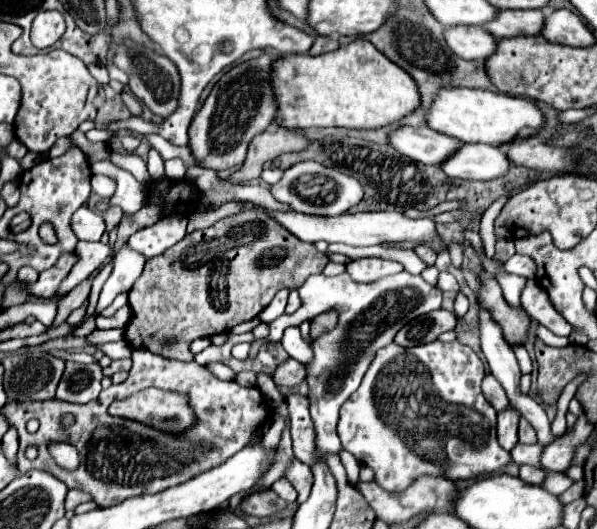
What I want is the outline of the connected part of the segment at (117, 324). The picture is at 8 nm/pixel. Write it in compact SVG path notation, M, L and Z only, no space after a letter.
M125 304L123 308L119 308L119 312L115 312L111 318L97 318L97 328L99 330L107 330L107 328L125 328L129 324L129 318L131 318L131 310L129 310L129 304Z

